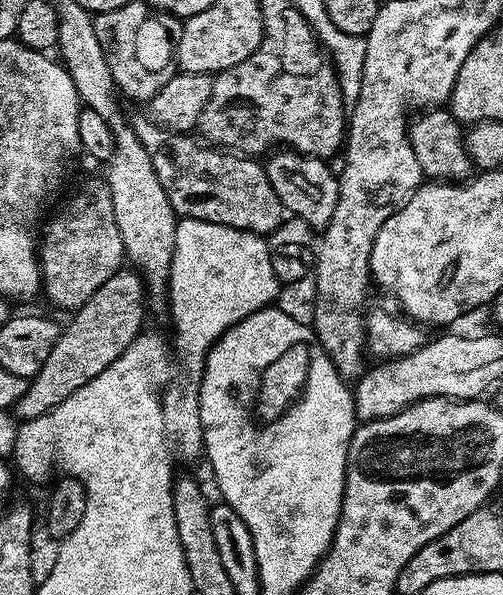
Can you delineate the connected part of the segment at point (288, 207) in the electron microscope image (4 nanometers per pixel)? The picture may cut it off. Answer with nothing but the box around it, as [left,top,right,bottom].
[264,150,338,230]

